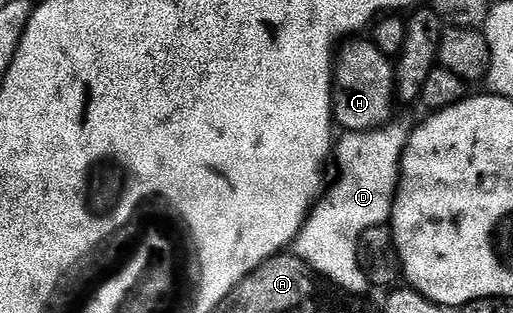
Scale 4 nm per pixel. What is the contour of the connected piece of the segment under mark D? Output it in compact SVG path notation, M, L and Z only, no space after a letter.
M397 119L372 131L340 134L333 151L334 162L339 162L339 176L312 207L293 244L293 254L301 257L312 273L324 275L333 286L355 297L368 294L363 290L365 273L359 264L361 233L390 220L410 131L411 125Z

